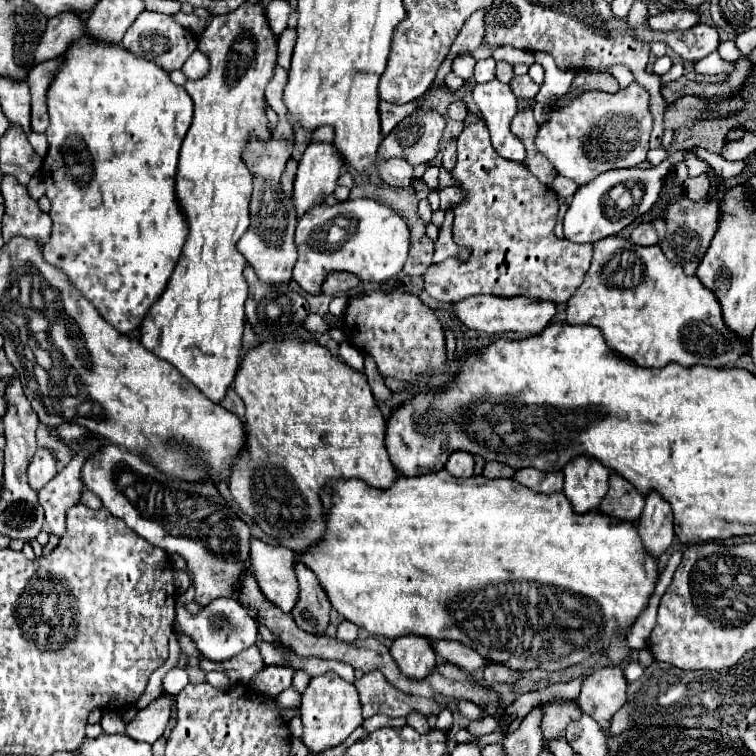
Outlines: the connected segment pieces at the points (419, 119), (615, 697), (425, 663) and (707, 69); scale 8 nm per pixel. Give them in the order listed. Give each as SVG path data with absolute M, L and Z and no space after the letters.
M418 106L414 110L414 114L406 116L378 146L380 148L380 156L382 158L392 158L392 156L400 156L404 160L408 160L412 166L430 162L438 156L440 152L440 138L442 132L446 128L446 120L444 116L436 110L436 108L428 108L428 106Z
M604 666L596 668L584 682L576 704L582 712L590 714L602 732L608 732L612 716L626 702L626 678L622 668Z
M406 634L394 640L390 654L408 678L426 678L430 668L436 666L436 652L432 650L432 644L416 634Z
M712 52L694 64L694 70L698 74L730 74L732 68L734 68L734 64L724 62L718 52Z

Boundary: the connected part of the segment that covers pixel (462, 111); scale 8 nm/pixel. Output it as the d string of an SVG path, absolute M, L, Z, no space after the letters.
M456 100L454 104L450 104L448 108L448 118L452 120L458 120L458 122L464 122L468 116L468 104L464 100Z

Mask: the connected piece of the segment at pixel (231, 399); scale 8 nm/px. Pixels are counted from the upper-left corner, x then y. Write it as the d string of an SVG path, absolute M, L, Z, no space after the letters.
M230 388L228 390L228 394L226 394L226 398L220 402L226 410L230 410L232 414L236 414L240 420L244 420L244 404L242 404L242 400L238 398L238 394Z

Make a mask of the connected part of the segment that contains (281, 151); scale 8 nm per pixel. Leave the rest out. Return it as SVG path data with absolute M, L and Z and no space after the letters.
M256 138L248 140L248 146L242 152L242 160L254 176L254 192L250 198L250 228L238 240L238 252L246 258L246 262L256 270L258 278L266 284L290 282L292 266L296 262L296 244L294 244L294 230L296 230L296 210L292 196L286 196L280 186L280 176L284 172L286 162L290 160L294 150L294 140L290 138Z

